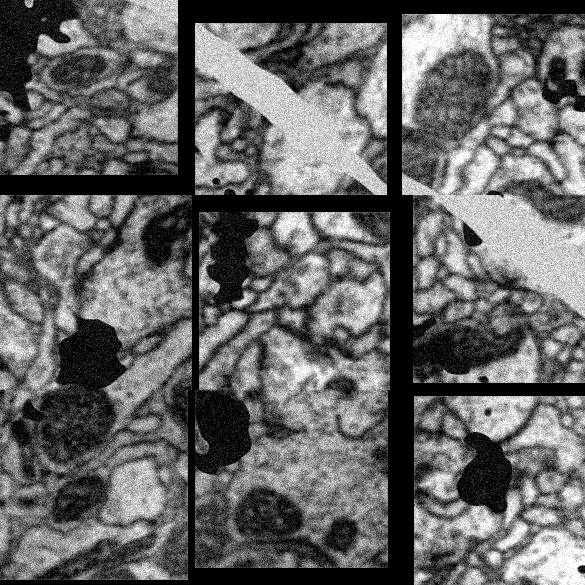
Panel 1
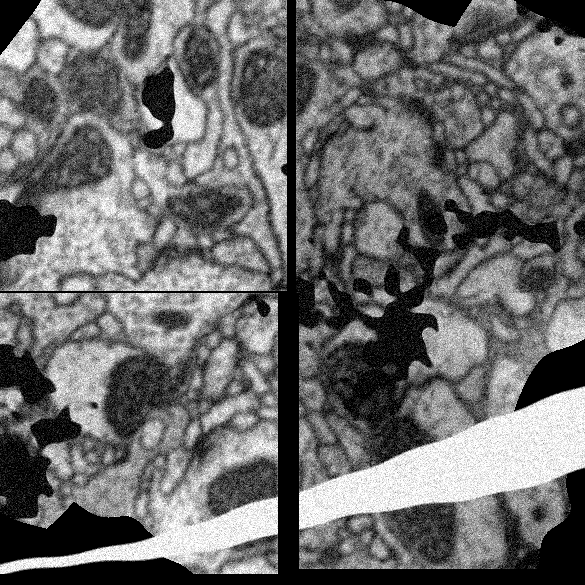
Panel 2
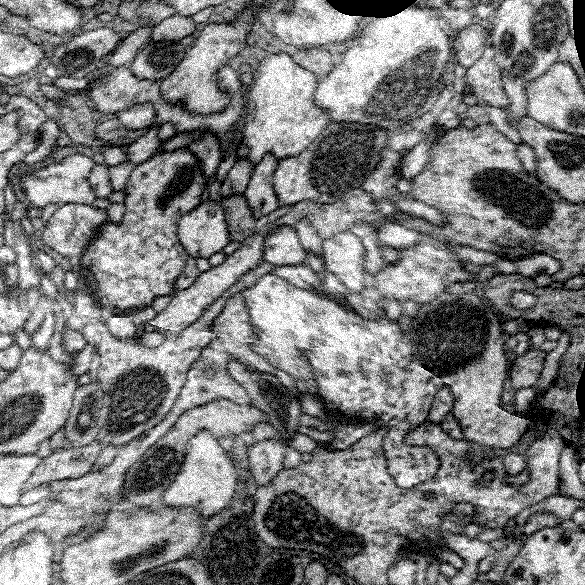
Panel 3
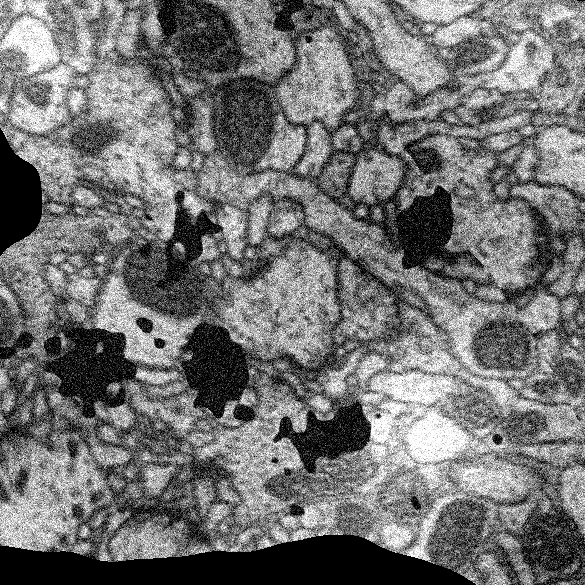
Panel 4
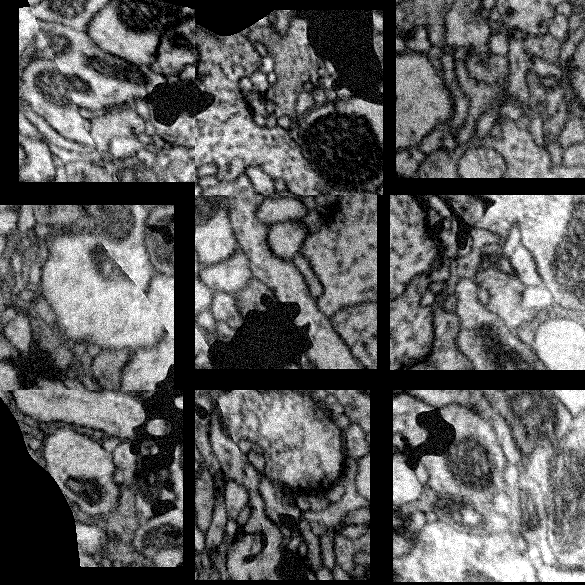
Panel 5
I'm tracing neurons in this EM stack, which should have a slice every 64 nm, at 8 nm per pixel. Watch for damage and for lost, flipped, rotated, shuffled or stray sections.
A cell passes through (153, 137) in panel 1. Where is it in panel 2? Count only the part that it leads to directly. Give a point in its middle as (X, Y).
(493, 282)

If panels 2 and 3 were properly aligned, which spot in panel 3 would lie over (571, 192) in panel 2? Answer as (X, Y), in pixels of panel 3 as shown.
(66, 103)

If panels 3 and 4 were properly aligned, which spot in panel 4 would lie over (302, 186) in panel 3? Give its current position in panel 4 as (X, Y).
(273, 149)

